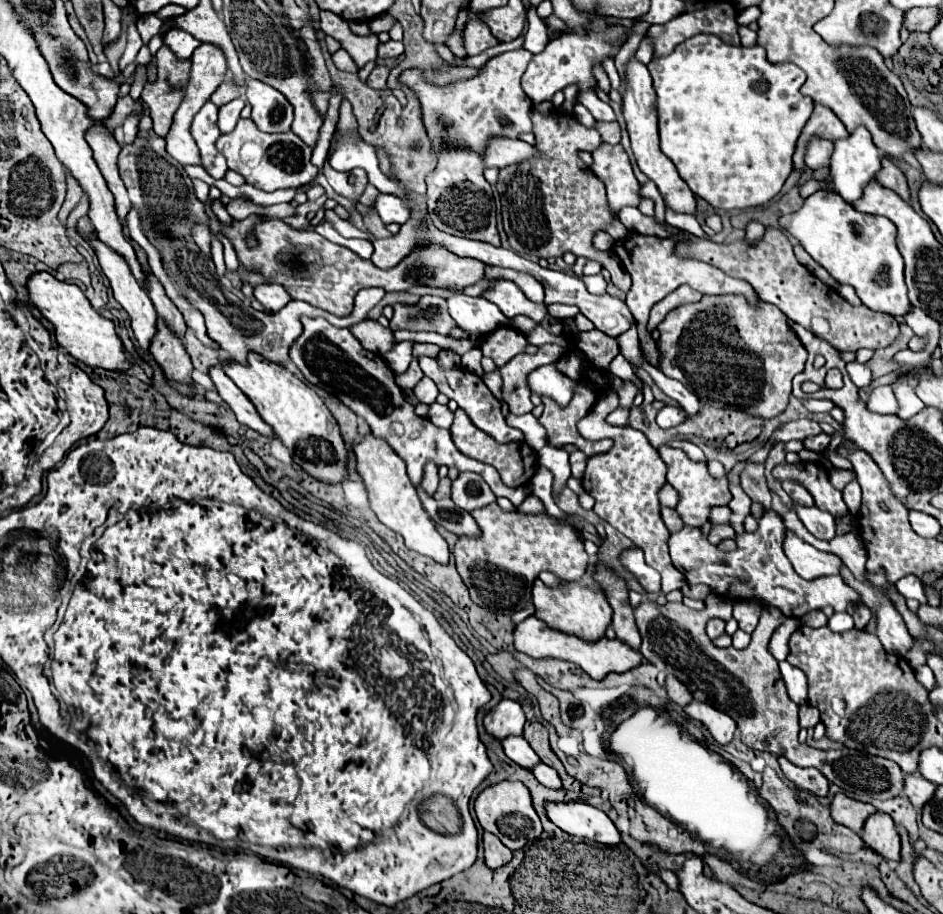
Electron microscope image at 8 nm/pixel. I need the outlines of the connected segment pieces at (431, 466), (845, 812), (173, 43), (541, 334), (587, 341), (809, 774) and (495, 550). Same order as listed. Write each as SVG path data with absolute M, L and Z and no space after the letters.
M433 461L427 463L427 467L423 469L423 481L421 481L421 487L427 491L427 495L433 495L435 489L437 489L437 483L439 483L439 477L437 477L437 465Z
M835 795L835 797L833 797L833 803L831 803L831 817L833 817L837 823L853 829L855 833L861 831L863 823L865 823L867 817L873 815L873 813L877 813L877 809L875 809L873 805L855 801L855 799L847 797L847 795Z
M169 31L165 35L165 45L169 45L169 49L175 53L177 59L185 61L193 55L193 51L199 47L199 41L193 39L189 33L185 31Z
M538 325L534 330L525 334L529 344L541 346L545 343L555 343L555 335L551 335L541 325Z
M593 329L587 333L579 333L577 339L577 349L587 357L587 361L597 367L599 371L607 371L611 359L619 355L619 343L617 339L611 339L609 335Z
M779 757L779 765L781 765L781 771L783 775L793 781L797 787L801 789L807 789L819 797L827 797L829 793L829 781L823 777L821 771L813 769L813 767L797 767L797 765L791 765L791 761L787 761L785 757Z
M491 503L487 507L471 511L471 517L475 517L475 523L479 525L481 535L479 537L459 537L459 541L453 547L453 557L455 557L457 571L471 593L471 599L489 611L495 611L495 613L521 611L525 603L531 599L533 581L541 571L551 571L559 579L565 579L565 581L579 581L583 573L587 571L589 555L583 549L581 533L571 525L559 523L555 517L547 513L533 515L533 513L523 513L519 509L503 511L497 503Z

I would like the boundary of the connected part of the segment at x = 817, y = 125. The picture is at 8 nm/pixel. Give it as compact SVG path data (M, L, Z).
M815 103L813 113L811 113L807 125L803 127L803 133L801 133L797 147L795 147L795 153L793 153L793 165L799 171L805 167L803 153L805 153L805 145L811 137L823 137L823 139L829 139L829 141L837 141L837 139L847 137L847 129L843 127L843 123L837 119L837 115L831 109Z

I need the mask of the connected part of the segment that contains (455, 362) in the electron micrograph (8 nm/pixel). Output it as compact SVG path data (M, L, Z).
M443 349L443 351L437 355L437 361L439 361L439 365L445 367L445 369L459 367L459 355L453 353L453 351L447 351L447 349Z

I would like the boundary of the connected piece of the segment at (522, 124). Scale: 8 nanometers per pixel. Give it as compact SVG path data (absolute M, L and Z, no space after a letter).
M525 49L501 53L487 61L481 75L459 81L449 87L435 87L421 79L417 69L411 69L407 79L401 79L403 85L411 87L421 101L423 123L433 141L433 151L437 153L447 145L467 145L473 151L481 153L491 137L517 137L521 133L531 131L531 101L525 97L521 89L521 75L531 61L531 53Z

